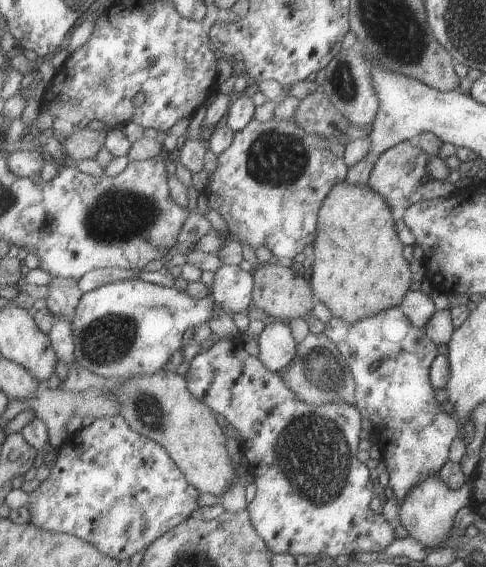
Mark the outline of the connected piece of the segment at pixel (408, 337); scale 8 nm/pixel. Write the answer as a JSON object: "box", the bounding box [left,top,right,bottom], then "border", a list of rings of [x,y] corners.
{"box":[322,307,461,506],"border":[[[400,307],[381,310],[353,323],[331,317],[322,327],[322,334],[336,345],[354,379],[355,409],[373,425],[373,440],[379,445],[380,458],[386,462],[385,471],[389,476],[387,495],[393,496],[400,506],[413,486],[425,478],[438,476],[447,461],[450,443],[461,432],[460,424],[452,414],[440,410],[440,403],[434,399],[434,388],[429,383],[429,366],[438,355],[437,345],[430,340],[424,329],[416,328],[409,321]]]}

